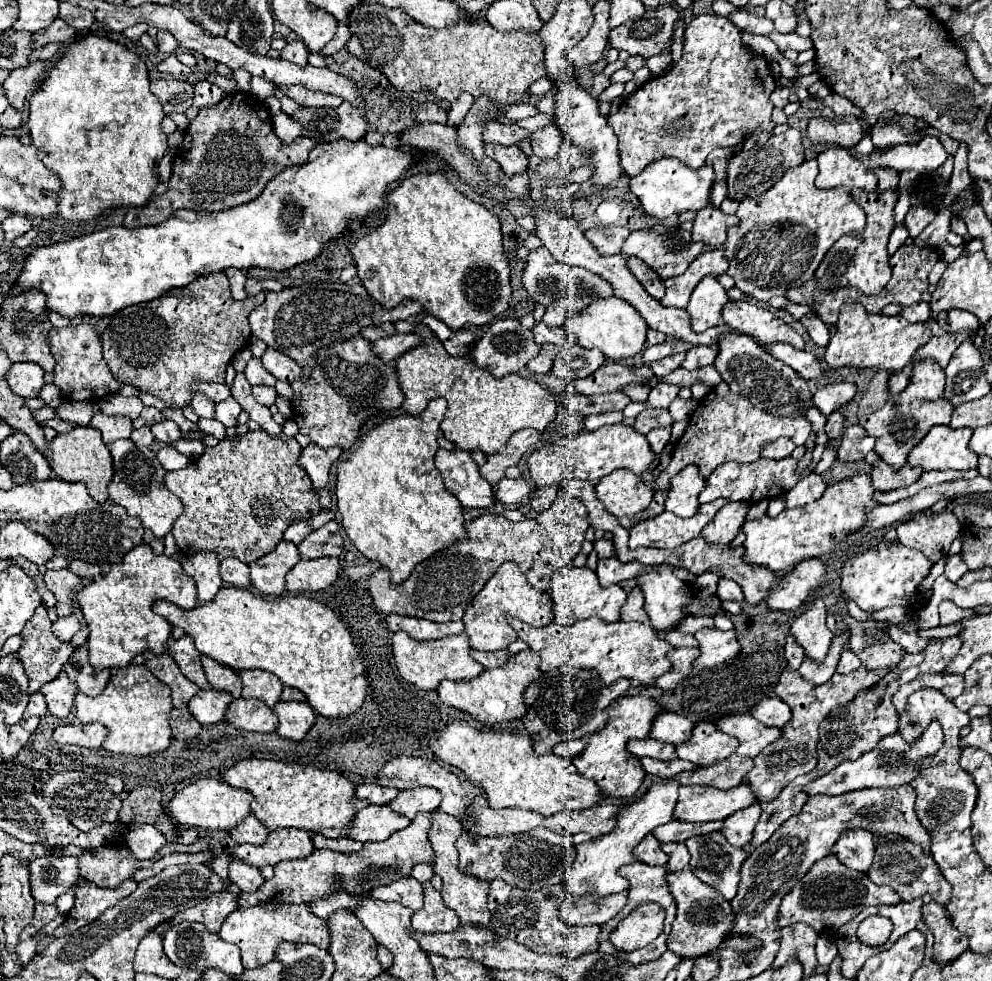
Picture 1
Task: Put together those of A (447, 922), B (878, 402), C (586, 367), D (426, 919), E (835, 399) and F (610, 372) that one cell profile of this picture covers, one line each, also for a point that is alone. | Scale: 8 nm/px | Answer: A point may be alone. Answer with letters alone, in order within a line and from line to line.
A D
B
C
E
F

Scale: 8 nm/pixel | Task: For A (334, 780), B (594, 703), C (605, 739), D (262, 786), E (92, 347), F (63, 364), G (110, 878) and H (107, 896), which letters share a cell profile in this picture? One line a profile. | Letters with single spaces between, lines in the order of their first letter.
A D
B
C
E F
G
H

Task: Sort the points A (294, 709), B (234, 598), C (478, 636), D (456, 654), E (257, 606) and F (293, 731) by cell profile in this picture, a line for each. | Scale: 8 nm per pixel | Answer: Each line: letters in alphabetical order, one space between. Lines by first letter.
A F
B E
C
D

